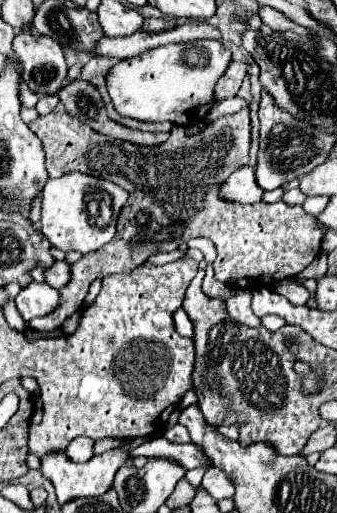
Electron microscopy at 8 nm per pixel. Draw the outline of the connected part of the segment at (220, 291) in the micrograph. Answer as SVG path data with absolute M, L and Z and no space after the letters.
M208 264L205 268L204 281L202 281L202 291L212 297L212 299L228 299L230 293L234 293L236 287L232 287L230 283L220 283L214 279L214 270L212 264Z

